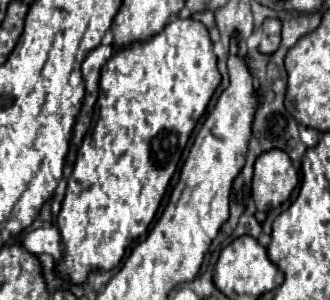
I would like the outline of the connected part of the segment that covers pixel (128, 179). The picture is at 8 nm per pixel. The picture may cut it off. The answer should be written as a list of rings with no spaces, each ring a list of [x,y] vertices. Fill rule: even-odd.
[[[173,18],[163,32],[155,34],[151,40],[131,44],[107,60],[99,78],[97,118],[77,150],[65,200],[57,216],[57,226],[65,244],[65,258],[59,264],[59,274],[63,278],[81,284],[91,270],[115,268],[125,256],[125,250],[147,232],[181,160],[181,152],[197,120],[207,110],[219,82],[221,74],[217,70],[217,56],[213,54],[209,30],[193,18]],[[143,140],[149,144],[149,152],[141,146]]]

